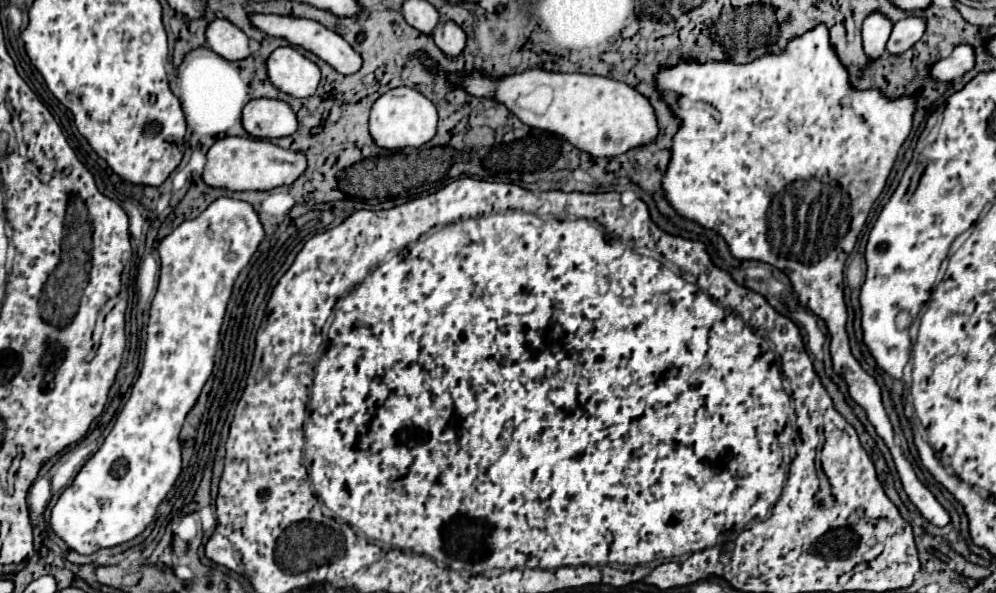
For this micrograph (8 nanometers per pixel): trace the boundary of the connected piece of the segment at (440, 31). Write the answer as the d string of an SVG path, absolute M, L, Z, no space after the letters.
M456 22L438 24L436 30L432 32L432 38L434 38L436 46L440 46L444 50L444 54L448 54L448 56L460 54L466 44L466 34Z

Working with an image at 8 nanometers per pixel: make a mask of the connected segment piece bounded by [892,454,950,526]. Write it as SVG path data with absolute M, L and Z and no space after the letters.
M894 454L894 464L896 464L896 470L900 474L900 480L902 480L902 488L904 492L908 494L910 502L920 510L920 514L934 526L946 526L950 522L950 516L948 512L938 504L938 500L934 498L934 494L916 478L910 462L900 456L900 454Z

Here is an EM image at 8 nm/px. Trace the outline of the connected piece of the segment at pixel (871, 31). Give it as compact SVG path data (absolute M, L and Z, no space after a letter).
M872 12L862 24L862 42L870 58L880 58L886 52L886 42L892 32L892 20L882 12Z

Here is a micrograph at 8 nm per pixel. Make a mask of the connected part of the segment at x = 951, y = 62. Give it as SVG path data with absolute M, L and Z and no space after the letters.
M960 44L944 62L936 62L936 66L932 66L932 78L940 82L952 82L970 72L974 64L976 64L974 48L970 44Z

